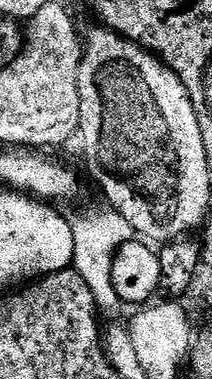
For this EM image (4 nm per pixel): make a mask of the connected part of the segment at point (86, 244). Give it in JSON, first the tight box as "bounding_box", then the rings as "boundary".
{"bounding_box":[70,206,136,313],"boundary":[[[110,206],[102,207],[91,208],[88,212],[79,212],[76,216],[70,217],[75,255],[73,267],[81,274],[81,278],[85,278],[85,286],[89,286],[95,299],[95,307],[100,313],[115,312],[121,308],[117,290],[113,290],[113,262],[121,246],[136,239],[133,226],[125,222],[123,215]]]}

